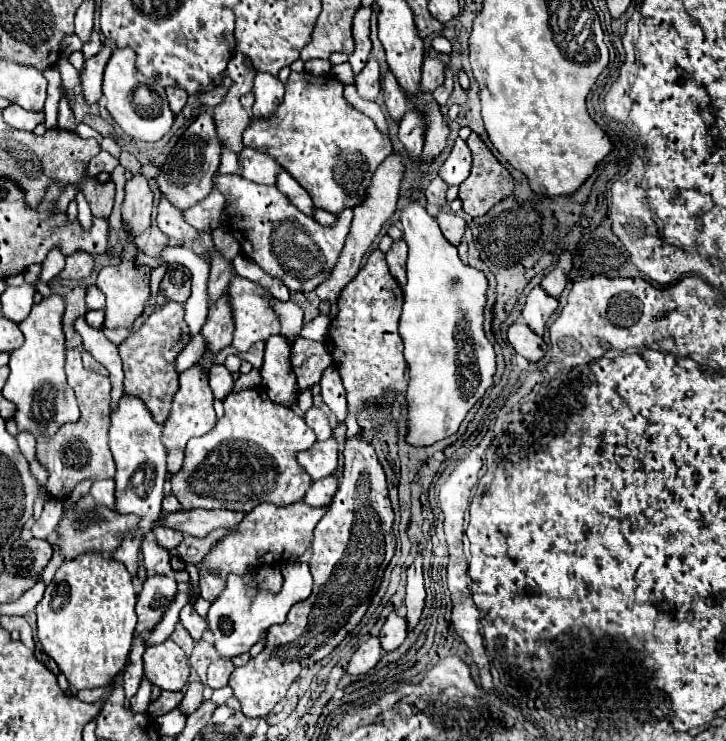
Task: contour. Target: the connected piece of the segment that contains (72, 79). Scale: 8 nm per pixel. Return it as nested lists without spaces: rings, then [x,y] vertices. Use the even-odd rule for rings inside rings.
[[[61,57],[61,59],[57,61],[57,69],[59,69],[59,73],[61,73],[63,87],[67,89],[67,99],[69,99],[69,103],[73,105],[73,89],[79,85],[79,73],[77,73],[77,69],[75,69],[65,57]]]

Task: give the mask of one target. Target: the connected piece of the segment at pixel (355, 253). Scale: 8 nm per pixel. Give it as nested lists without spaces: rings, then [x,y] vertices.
[[[393,151],[393,153],[377,167],[377,171],[373,173],[371,183],[369,183],[367,193],[365,193],[365,199],[363,199],[359,205],[355,205],[355,209],[353,209],[353,211],[355,211],[355,217],[353,217],[353,223],[351,223],[351,231],[349,231],[349,235],[347,235],[347,239],[345,239],[345,247],[343,247],[343,251],[341,251],[341,257],[339,257],[339,261],[337,261],[337,265],[335,265],[331,277],[315,289],[315,293],[317,293],[317,297],[319,297],[321,301],[325,301],[325,299],[331,301],[331,317],[337,315],[337,297],[339,297],[341,289],[357,275],[363,253],[369,249],[369,245],[373,243],[373,239],[379,235],[379,231],[381,231],[381,227],[387,223],[387,219],[395,213],[397,199],[399,199],[399,185],[401,185],[403,175],[405,175],[405,157],[403,157],[401,153],[395,153],[395,151]]]

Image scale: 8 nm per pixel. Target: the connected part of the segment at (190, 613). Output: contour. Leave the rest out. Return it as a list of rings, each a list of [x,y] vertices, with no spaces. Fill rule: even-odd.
[[[187,603],[187,605],[181,609],[181,623],[183,623],[183,627],[189,631],[189,635],[191,635],[195,641],[199,641],[201,635],[203,635],[203,631],[207,629],[207,621],[195,611],[193,603]]]

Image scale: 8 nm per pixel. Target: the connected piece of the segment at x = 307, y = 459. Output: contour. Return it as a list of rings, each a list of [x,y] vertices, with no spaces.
[[[335,439],[317,441],[311,449],[297,453],[297,461],[305,469],[305,473],[309,473],[311,481],[333,475],[333,471],[337,469],[337,443],[335,443]]]

